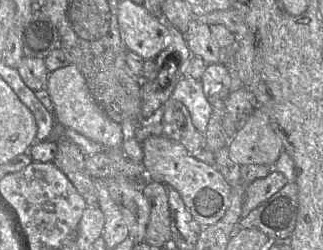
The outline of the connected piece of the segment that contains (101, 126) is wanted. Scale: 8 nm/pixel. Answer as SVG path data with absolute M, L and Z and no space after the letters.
M70 64L50 72L47 78L47 92L50 96L54 117L62 127L70 128L86 138L100 144L105 150L120 150L123 141L121 125L106 116L93 99L84 77L78 68Z

